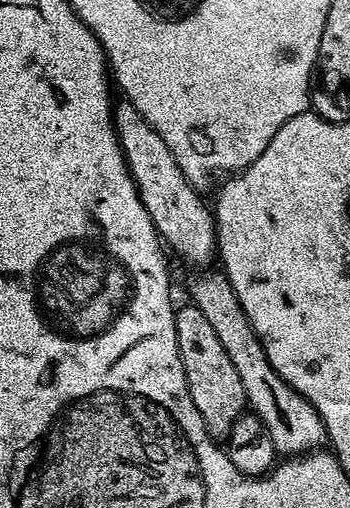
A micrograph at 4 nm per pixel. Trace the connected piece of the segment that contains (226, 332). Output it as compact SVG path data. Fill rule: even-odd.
M199 268L187 278L187 294L190 301L201 308L202 314L208 318L209 324L221 339L233 368L237 368L237 376L241 376L241 384L245 387L248 407L269 428L269 436L273 439L276 455L298 456L320 449L319 445L327 442L327 429L321 416L269 364L265 356L265 348L253 332L253 324L245 316L245 308L241 308L241 300L237 300L237 292L233 292L233 284L229 284L226 274L218 269Z

